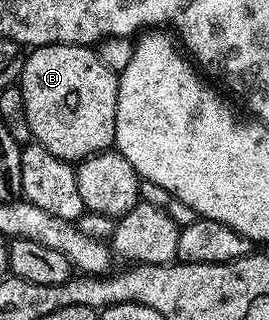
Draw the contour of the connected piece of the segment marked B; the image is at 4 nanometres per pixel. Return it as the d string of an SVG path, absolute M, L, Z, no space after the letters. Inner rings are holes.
M41 45L32 48L26 54L23 73L17 84L25 99L25 115L29 119L32 138L62 161L78 163L114 146L119 78L113 70L105 67L105 63L101 63L94 48L85 45Z

